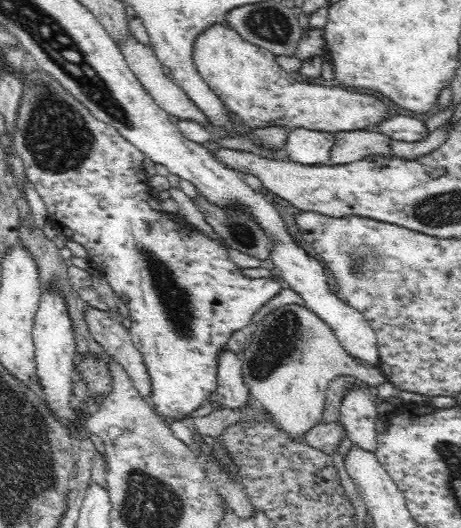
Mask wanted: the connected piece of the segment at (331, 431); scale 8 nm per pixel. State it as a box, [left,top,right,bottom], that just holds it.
[303,420,344,455]

